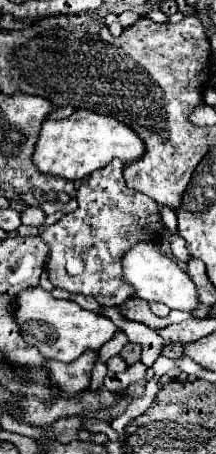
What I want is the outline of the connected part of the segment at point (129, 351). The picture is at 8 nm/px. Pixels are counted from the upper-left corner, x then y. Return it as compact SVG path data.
M128 343L128 345L122 349L120 357L122 357L128 365L134 365L134 363L140 361L140 353L142 353L142 347L140 347L140 345L136 345L136 343Z

